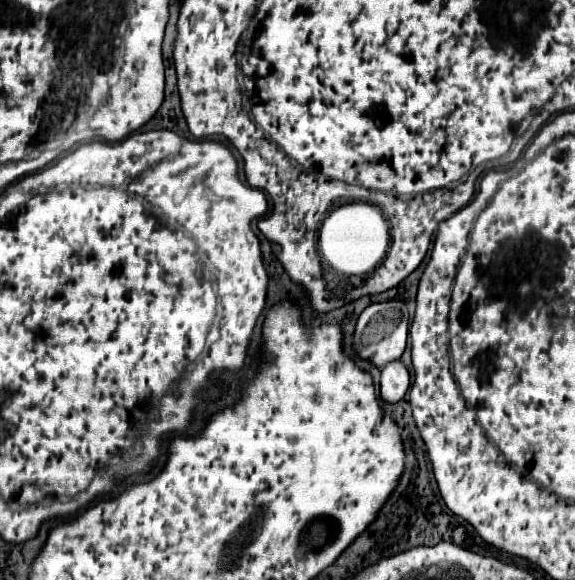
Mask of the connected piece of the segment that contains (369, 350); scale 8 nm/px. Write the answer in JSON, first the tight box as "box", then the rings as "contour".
{"box":[353,301,407,369],"contour":[[[385,301],[385,303],[373,303],[369,305],[355,325],[353,333],[353,351],[371,361],[375,367],[383,369],[387,363],[397,361],[405,351],[407,341],[407,307],[403,301]]]}

